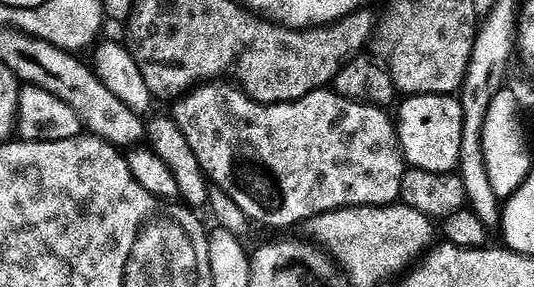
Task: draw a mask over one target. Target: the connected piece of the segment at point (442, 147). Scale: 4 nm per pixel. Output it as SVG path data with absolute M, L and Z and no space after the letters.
M411 95L401 107L401 120L396 120L401 154L410 168L448 175L458 170L461 142L465 128L465 109L453 95Z

